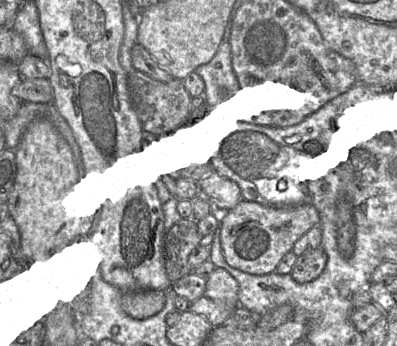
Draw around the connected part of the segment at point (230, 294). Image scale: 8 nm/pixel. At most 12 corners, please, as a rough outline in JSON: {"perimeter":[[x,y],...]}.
{"perimeter":[[216,266],[205,296],[230,307],[239,305],[237,280]]}

